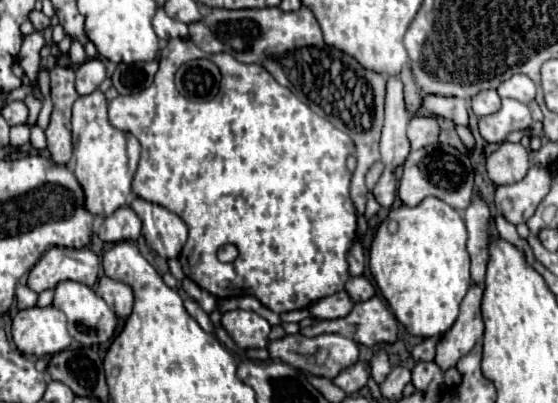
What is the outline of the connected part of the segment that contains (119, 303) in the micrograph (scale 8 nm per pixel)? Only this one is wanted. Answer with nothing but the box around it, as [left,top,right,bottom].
[97,276,133,318]

